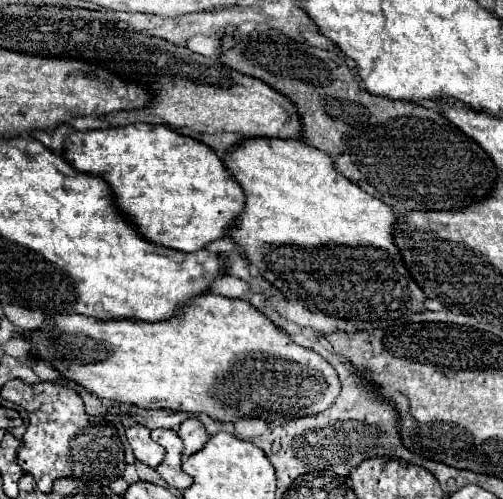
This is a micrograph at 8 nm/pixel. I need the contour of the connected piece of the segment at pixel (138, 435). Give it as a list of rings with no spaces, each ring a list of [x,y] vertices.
[[[123,416],[121,420],[123,420],[125,432],[127,432],[127,442],[131,444],[135,458],[151,468],[157,468],[159,462],[163,462],[163,458],[165,458],[165,448],[151,440],[149,428],[141,426],[139,422],[135,422],[129,416]]]

